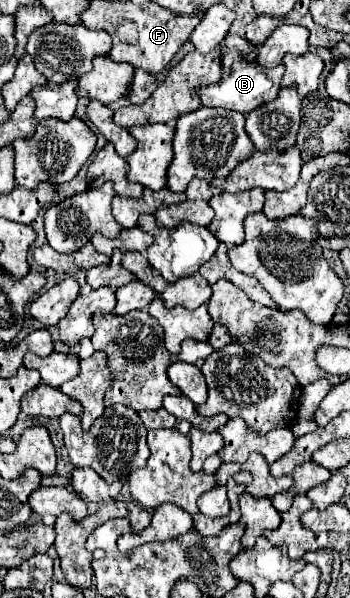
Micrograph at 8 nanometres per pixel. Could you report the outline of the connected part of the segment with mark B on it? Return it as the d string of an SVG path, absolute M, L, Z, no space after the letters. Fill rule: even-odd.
M223 48L223 80L217 84L209 84L209 86L199 90L201 104L203 106L219 106L219 108L241 112L241 114L249 114L251 110L259 108L261 104L267 104L267 102L277 98L283 72L285 72L283 66L277 66L273 72L273 70L267 70L259 64L247 64L239 56L239 52Z

